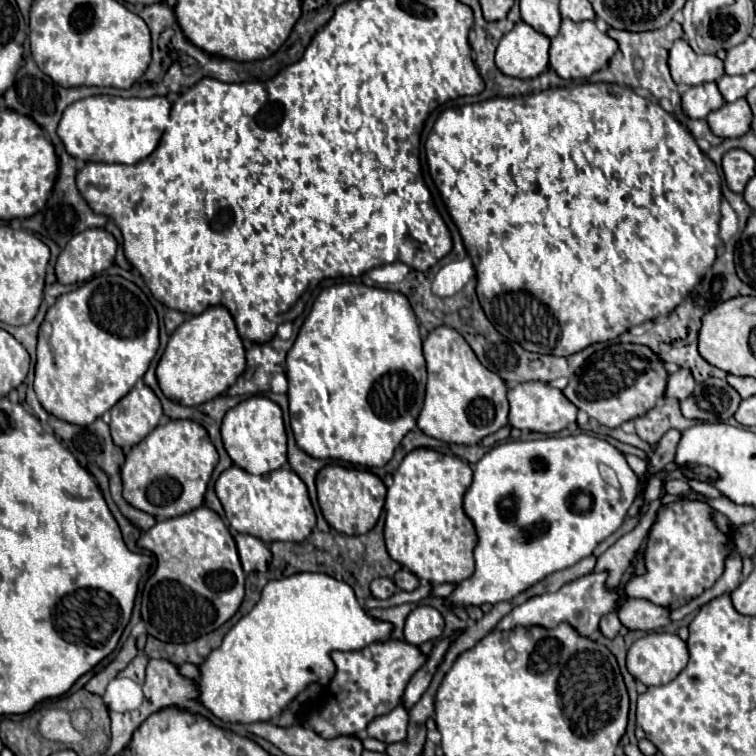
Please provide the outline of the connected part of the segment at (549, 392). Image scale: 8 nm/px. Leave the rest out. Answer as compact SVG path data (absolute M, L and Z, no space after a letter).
M546 382L518 384L516 388L508 390L508 402L510 402L510 418L508 418L510 426L542 434L554 434L564 430L566 426L576 422L578 414L578 408L572 402L568 402L568 398L564 398L562 390L556 390Z

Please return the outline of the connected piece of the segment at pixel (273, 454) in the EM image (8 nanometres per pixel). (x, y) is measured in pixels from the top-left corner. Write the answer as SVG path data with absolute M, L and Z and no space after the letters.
M252 396L228 410L222 422L222 440L232 462L250 474L266 474L286 464L284 418L280 406L270 398Z

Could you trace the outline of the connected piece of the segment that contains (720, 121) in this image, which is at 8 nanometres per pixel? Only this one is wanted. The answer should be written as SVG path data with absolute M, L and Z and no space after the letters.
M744 98L724 104L720 110L714 110L706 118L710 130L720 138L736 138L750 130L752 110Z

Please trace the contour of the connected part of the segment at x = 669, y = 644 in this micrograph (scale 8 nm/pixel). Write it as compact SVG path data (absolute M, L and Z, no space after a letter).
M654 632L638 638L626 658L630 674L646 686L672 682L688 664L686 642L678 634Z

